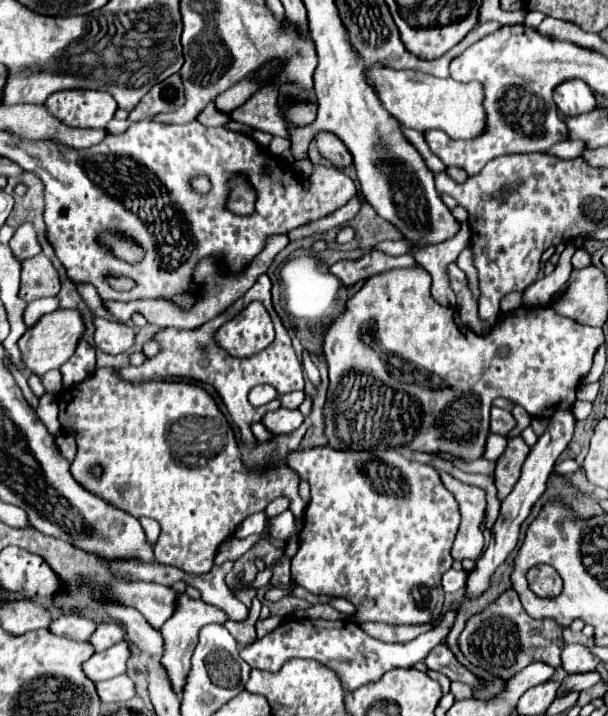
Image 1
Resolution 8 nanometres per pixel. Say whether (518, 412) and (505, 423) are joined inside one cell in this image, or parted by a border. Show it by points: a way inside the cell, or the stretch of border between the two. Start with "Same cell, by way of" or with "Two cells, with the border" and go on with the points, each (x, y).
Two cells, with the border (507, 436), (510, 434), (510, 431), (512, 431), (512, 429), (514, 429), (514, 427), (516, 426), (514, 416), (511, 414), (511, 412)

